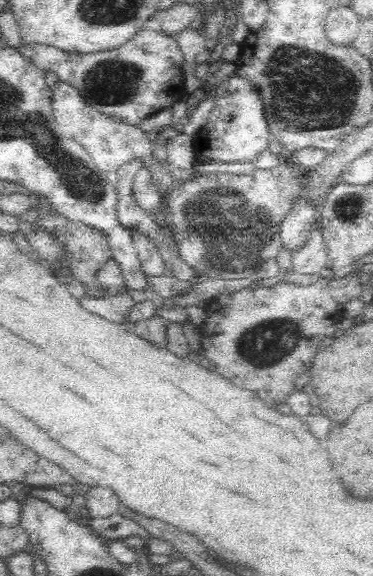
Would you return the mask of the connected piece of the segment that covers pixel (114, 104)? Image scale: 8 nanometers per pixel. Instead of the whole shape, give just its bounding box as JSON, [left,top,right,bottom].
[19,28,186,126]

